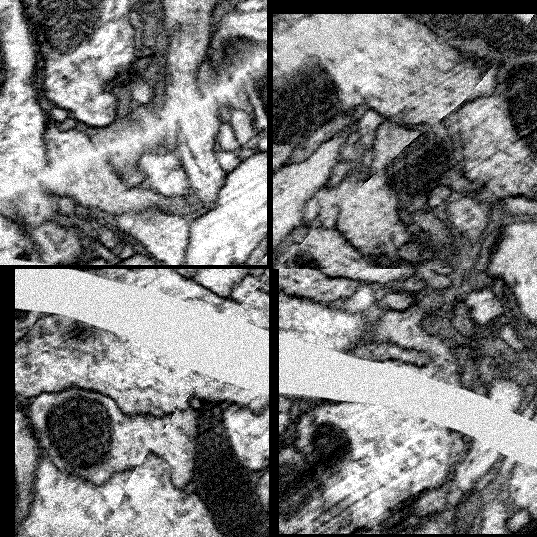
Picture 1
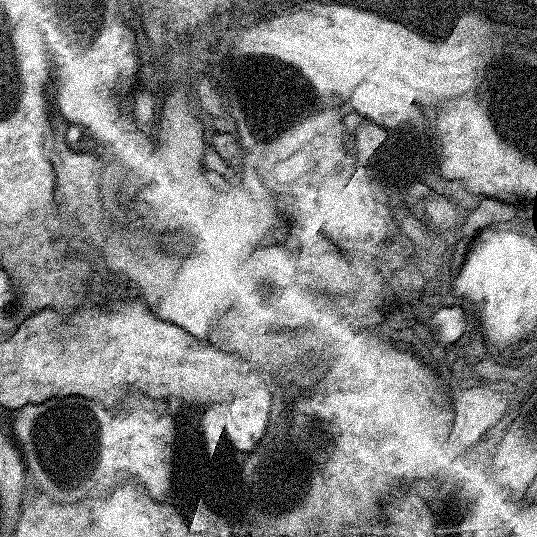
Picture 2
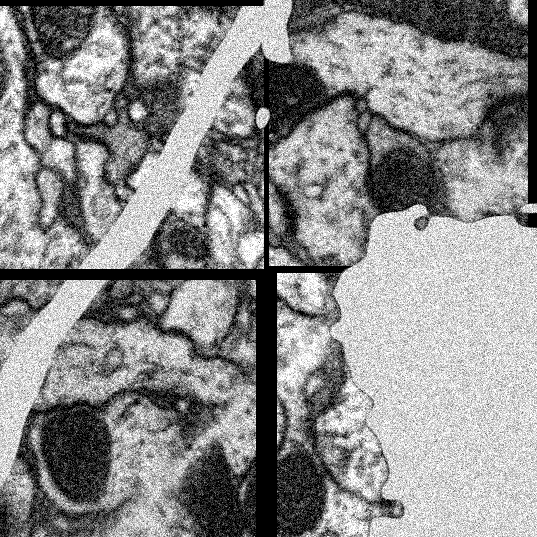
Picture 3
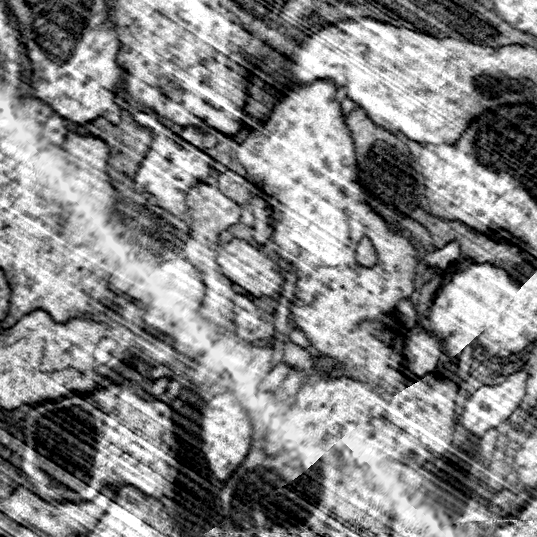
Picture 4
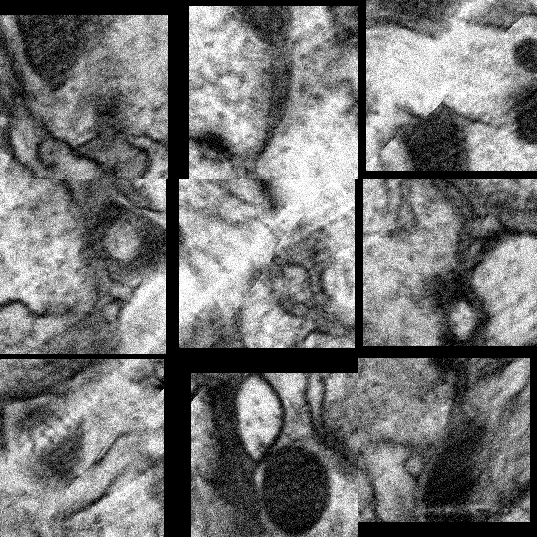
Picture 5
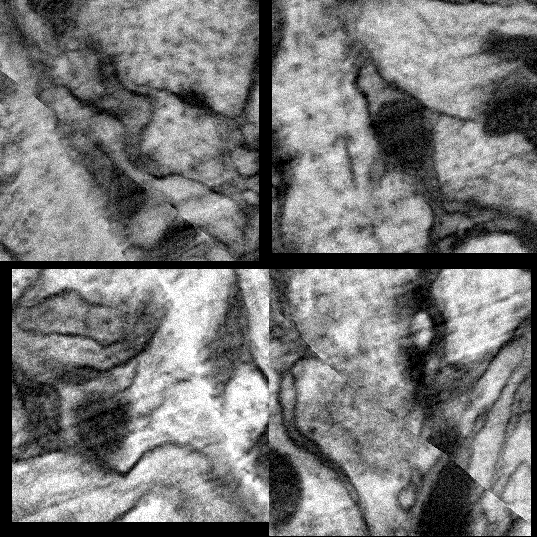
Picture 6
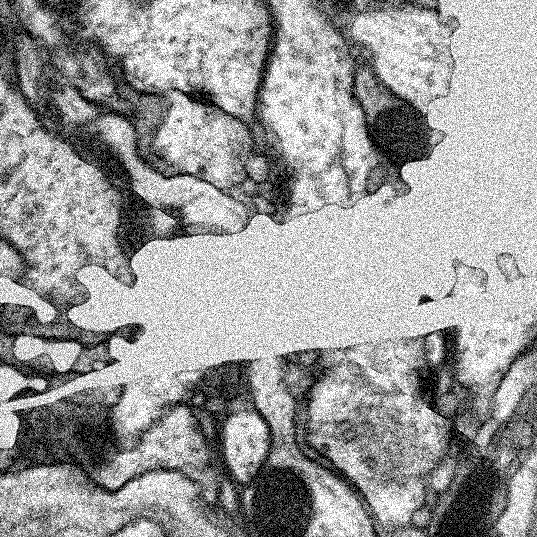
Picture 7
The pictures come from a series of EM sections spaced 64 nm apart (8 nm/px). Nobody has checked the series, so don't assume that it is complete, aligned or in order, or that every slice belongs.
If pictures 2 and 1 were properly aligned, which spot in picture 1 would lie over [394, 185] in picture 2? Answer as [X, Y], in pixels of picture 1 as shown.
[416, 190]

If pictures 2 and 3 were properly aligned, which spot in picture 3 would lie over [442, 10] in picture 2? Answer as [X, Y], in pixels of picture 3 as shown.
[452, 10]

